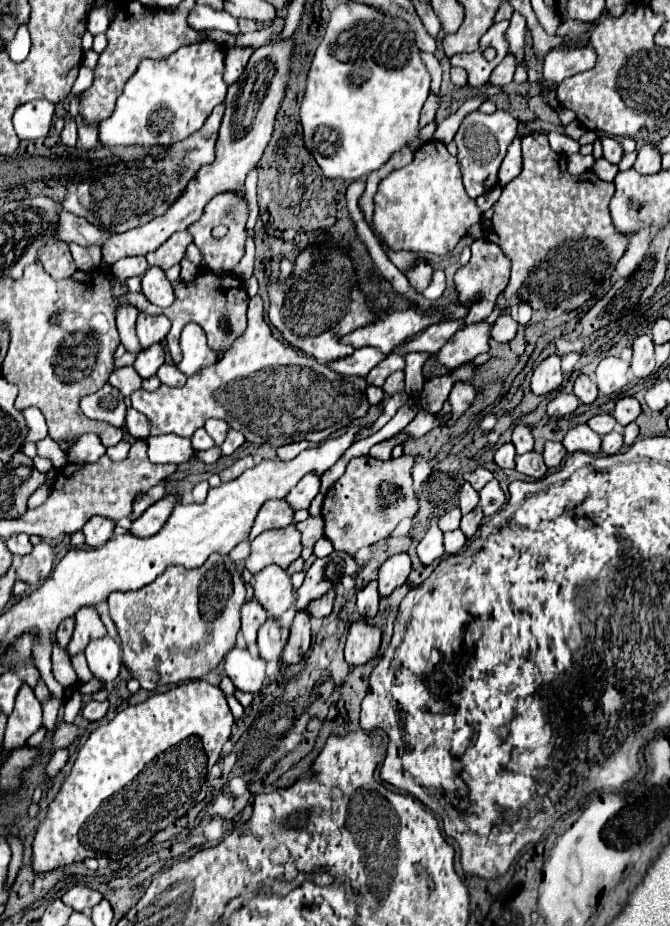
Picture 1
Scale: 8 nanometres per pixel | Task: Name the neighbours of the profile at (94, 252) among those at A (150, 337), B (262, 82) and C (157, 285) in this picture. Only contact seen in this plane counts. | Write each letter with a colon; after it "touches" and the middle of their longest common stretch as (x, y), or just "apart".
A: apart
B: touches (101, 252)
C: apart

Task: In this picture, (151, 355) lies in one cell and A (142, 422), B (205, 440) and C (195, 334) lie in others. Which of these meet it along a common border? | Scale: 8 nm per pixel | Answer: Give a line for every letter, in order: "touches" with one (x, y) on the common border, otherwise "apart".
A: apart
B: apart
C: apart

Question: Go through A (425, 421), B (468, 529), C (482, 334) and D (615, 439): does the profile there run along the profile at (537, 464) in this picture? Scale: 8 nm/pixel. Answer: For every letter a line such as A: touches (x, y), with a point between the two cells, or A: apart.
A: apart
B: apart
C: apart
D: apart

